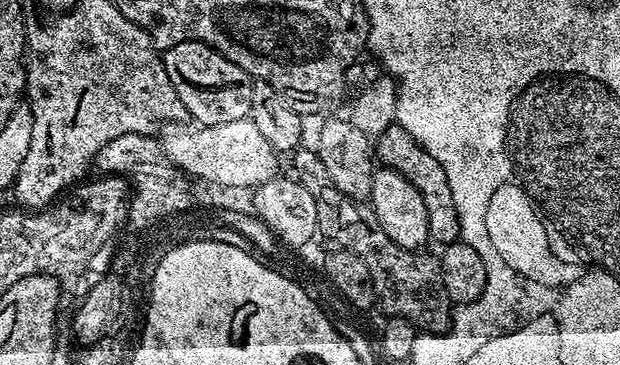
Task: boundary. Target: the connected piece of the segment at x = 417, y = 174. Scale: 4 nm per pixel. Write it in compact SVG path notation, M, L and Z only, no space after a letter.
M393 124L382 131L382 135L375 138L374 156L385 169L398 171L398 175L405 177L414 187L418 187L418 195L422 195L422 203L426 203L426 219L428 220L428 236L440 247L452 245L461 240L458 207L454 207L454 195L450 192L450 179L446 179L446 171L442 171L442 163L430 155L406 131L406 127Z

